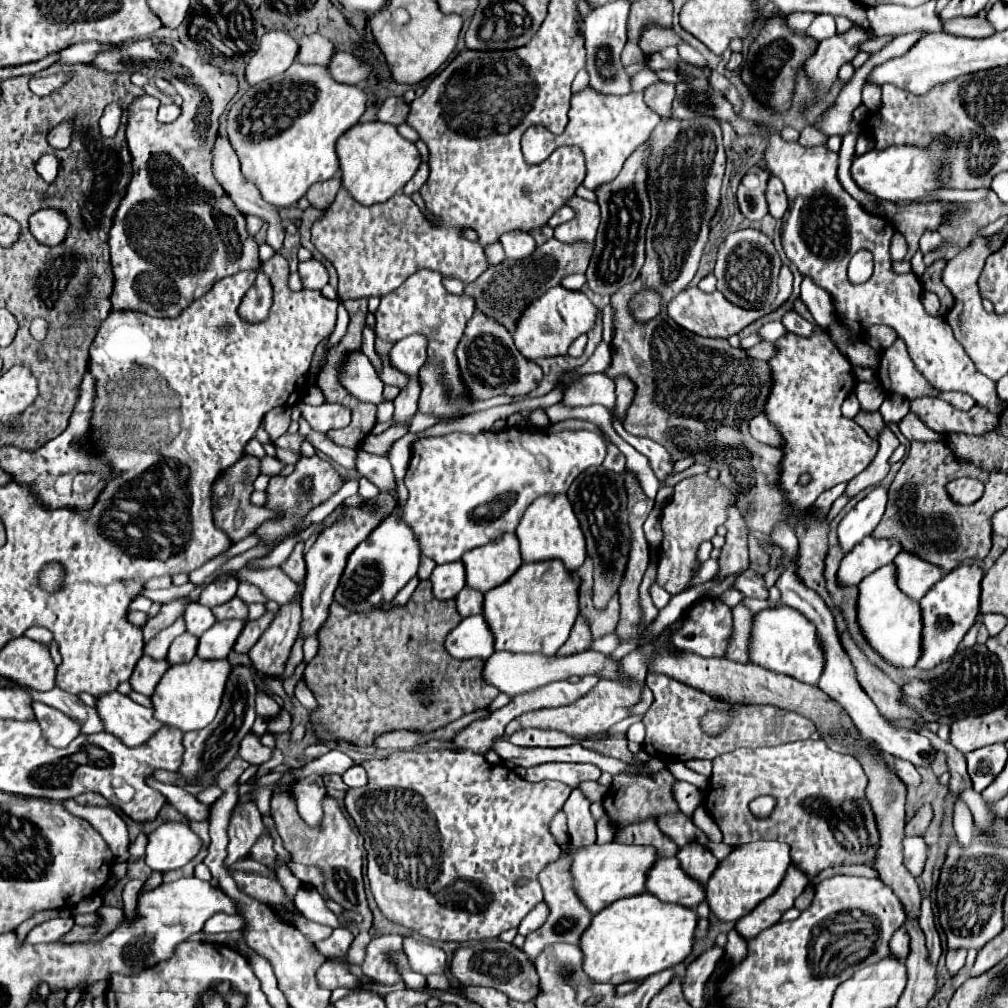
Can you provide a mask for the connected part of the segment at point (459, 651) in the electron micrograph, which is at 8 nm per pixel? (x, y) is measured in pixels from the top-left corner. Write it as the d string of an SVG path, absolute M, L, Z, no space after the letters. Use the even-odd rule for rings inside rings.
M469 616L463 618L453 632L449 632L445 640L445 648L453 658L459 660L467 660L467 658L487 660L495 652L493 632L483 616Z

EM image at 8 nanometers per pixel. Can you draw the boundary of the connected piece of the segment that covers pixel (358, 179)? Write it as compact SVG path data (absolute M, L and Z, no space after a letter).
M363 122L353 126L337 140L337 154L343 172L343 188L351 192L355 200L365 206L381 204L393 198L413 178L421 164L417 146L405 140L393 124L385 122Z

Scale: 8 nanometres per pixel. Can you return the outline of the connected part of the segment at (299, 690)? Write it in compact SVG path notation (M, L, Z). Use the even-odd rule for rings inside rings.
M299 680L297 686L295 686L295 698L297 698L297 700L299 700L307 710L317 708L317 702L313 700L313 694L309 694L309 688L305 686L303 680Z

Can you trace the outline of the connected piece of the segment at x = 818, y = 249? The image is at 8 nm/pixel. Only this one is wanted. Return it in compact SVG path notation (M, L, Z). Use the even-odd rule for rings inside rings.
M705 76L689 82L675 84L677 94L673 100L673 118L689 120L695 116L713 116L719 122L729 122L737 136L761 134L767 140L765 162L771 174L779 176L789 196L789 210L783 216L781 242L787 258L799 268L801 276L809 276L817 286L831 294L835 314L855 336L863 336L869 326L891 326L899 338L905 340L917 370L939 390L959 390L969 394L977 404L1001 414L995 382L983 376L973 360L965 354L963 346L955 340L951 326L937 316L929 316L919 300L921 284L915 274L895 274L891 270L889 240L895 232L889 220L869 216L857 200L853 200L837 178L837 154L825 146L803 148L799 142L783 140L777 130L769 130L757 122L743 120L735 114L731 102L717 90ZM859 250L869 250L875 260L875 272L865 284L851 284L847 278L847 264Z

